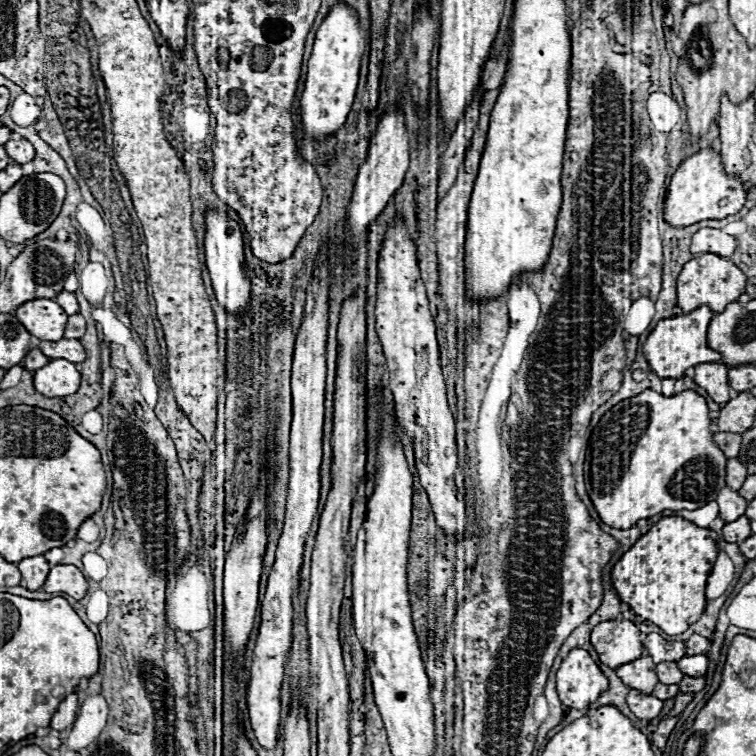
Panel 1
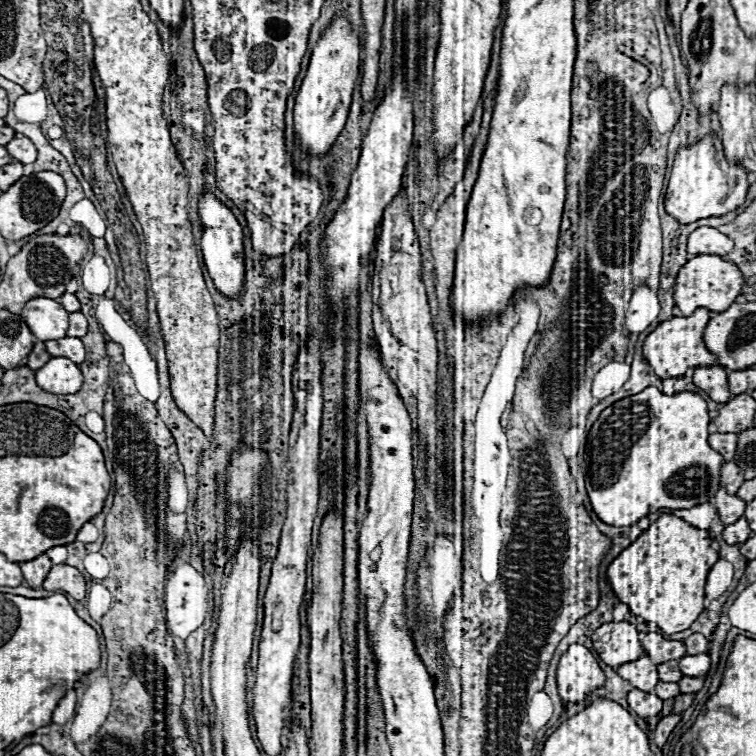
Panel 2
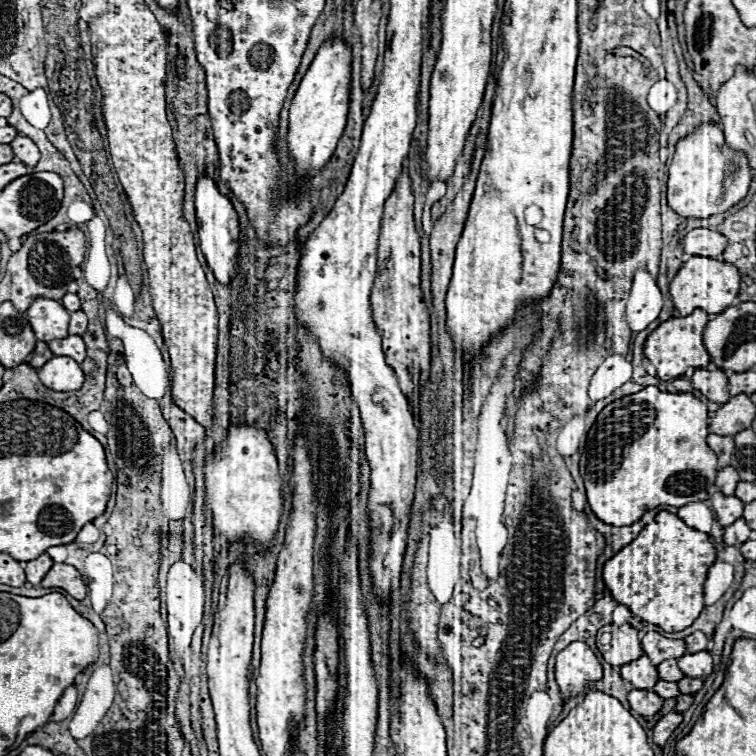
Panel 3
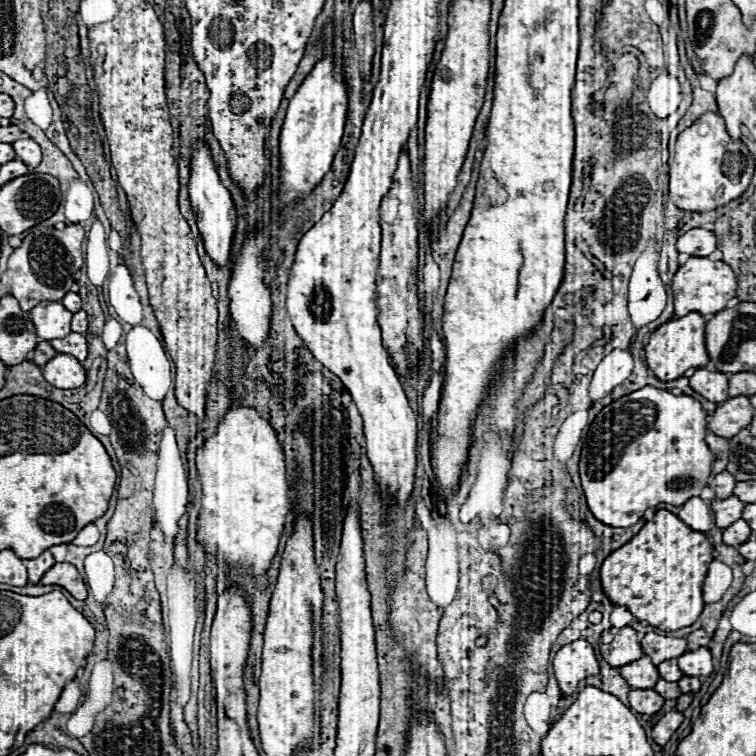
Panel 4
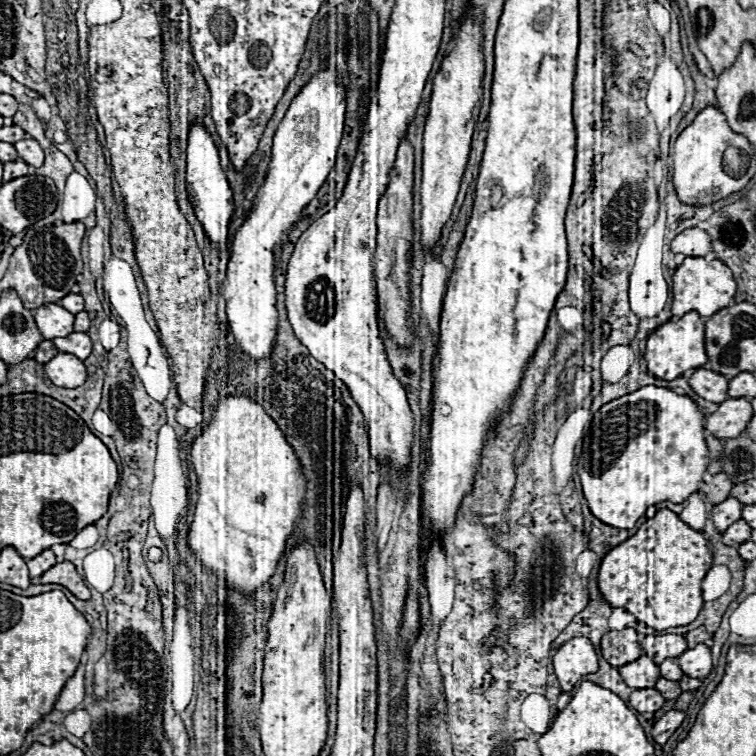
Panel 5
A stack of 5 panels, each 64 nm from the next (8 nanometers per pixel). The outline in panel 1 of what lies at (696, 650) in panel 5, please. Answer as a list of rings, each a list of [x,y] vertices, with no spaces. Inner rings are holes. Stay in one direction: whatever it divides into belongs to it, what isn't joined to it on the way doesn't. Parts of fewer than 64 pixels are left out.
[[[696,654],[696,656],[684,656],[678,662],[678,668],[686,674],[686,676],[704,676],[706,668],[708,668],[708,658],[704,654]]]

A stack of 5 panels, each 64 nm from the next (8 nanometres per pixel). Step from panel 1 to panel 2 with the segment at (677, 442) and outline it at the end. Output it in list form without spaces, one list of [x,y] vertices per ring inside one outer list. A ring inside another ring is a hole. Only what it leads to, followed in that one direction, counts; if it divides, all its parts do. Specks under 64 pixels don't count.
[[[654,386],[644,388],[640,394],[622,398],[622,400],[614,402],[612,406],[608,406],[606,410],[602,410],[602,414],[598,416],[598,420],[594,422],[594,426],[592,426],[590,434],[588,434],[588,448],[586,448],[586,462],[584,462],[586,490],[588,490],[588,498],[592,502],[592,510],[596,512],[596,516],[602,522],[610,524],[610,526],[632,526],[640,518],[656,512],[658,508],[680,510],[680,508],[692,508],[692,506],[708,502],[710,500],[710,496],[708,496],[710,490],[718,490],[720,488],[720,468],[722,468],[722,456],[708,446],[708,424],[710,424],[708,408],[706,408],[706,402],[698,394],[694,394],[694,392],[676,392],[672,396],[666,396]]]

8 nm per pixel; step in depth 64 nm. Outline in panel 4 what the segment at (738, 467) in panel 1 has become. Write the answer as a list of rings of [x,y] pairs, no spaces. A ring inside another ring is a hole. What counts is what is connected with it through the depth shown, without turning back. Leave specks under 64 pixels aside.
[[[720,472],[712,478],[710,484],[716,492],[716,500],[724,500],[724,496],[732,496],[732,488],[736,486],[736,480],[730,472]]]

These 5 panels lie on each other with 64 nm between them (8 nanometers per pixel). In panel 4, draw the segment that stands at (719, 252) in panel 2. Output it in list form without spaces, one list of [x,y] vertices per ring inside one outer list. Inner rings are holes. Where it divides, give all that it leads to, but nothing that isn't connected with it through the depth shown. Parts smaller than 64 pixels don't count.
[[[692,228],[676,240],[676,250],[688,256],[708,256],[716,250],[716,236],[704,228]]]

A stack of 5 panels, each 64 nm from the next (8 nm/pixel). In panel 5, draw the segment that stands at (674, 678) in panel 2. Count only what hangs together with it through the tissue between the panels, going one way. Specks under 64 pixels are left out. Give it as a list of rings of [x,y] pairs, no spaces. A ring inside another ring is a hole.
[[[666,658],[666,660],[660,664],[660,674],[662,674],[666,680],[680,680],[680,676],[684,676],[684,672],[682,672],[680,666],[678,666],[678,658]]]

